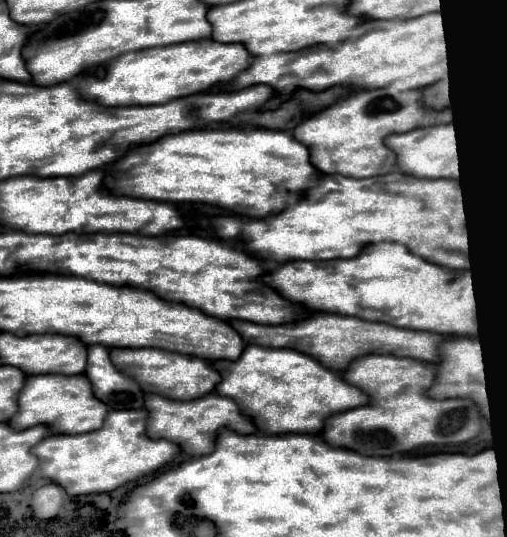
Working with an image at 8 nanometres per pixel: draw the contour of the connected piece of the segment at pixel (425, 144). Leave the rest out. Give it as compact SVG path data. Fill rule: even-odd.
M438 124L428 128L416 128L404 134L392 134L386 138L386 146L398 154L398 166L408 176L460 178L460 154L458 154L458 136L454 124Z

